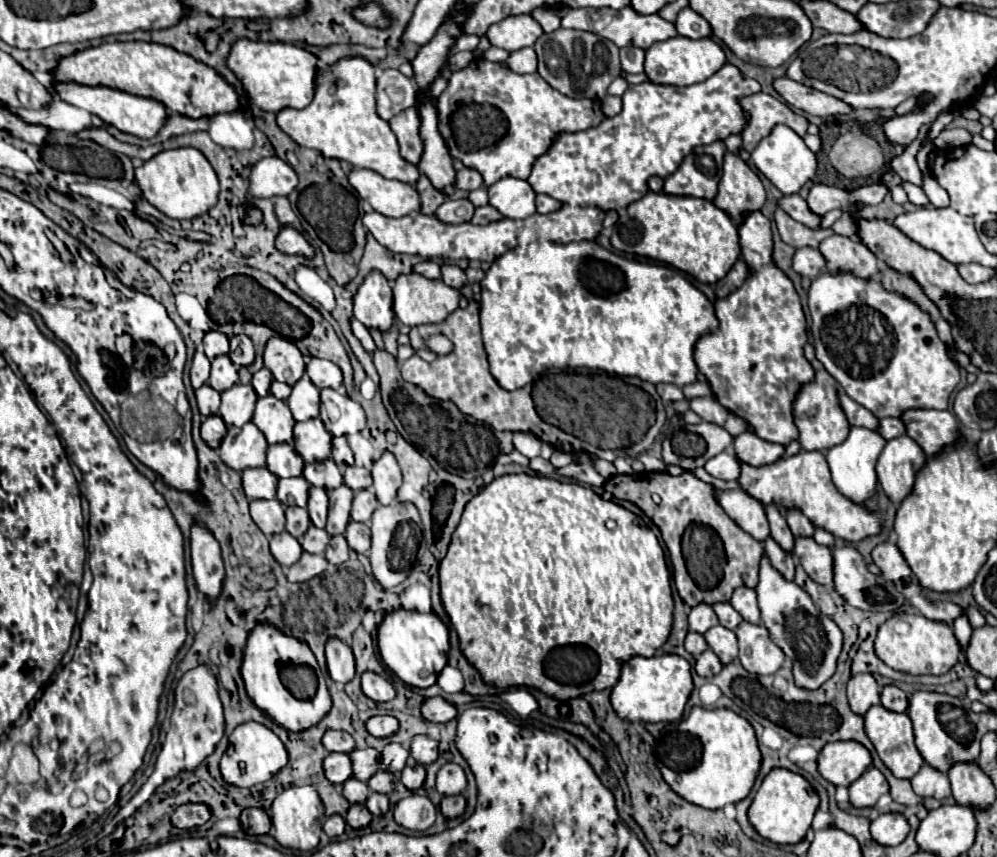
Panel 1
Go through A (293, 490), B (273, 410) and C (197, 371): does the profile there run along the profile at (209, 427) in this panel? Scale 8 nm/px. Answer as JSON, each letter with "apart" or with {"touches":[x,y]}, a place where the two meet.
{"A":"apart","B":"apart","C":"apart"}

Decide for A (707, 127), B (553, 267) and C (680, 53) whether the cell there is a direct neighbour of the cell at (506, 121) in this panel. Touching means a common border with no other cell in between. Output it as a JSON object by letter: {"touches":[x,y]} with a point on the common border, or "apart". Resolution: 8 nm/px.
{"A":{"touches":[556,136]},"B":"apart","C":"apart"}

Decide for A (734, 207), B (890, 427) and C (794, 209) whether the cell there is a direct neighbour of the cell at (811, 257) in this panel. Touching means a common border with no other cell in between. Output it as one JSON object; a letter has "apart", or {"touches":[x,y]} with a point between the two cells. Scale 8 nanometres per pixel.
{"A":"apart","B":"apart","C":"apart"}

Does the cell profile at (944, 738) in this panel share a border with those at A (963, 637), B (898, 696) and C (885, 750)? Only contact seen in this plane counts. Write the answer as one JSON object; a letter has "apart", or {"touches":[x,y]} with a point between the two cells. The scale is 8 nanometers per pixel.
{"A":"apart","B":{"touches":[908,702]},"C":{"touches":[913,737]}}

